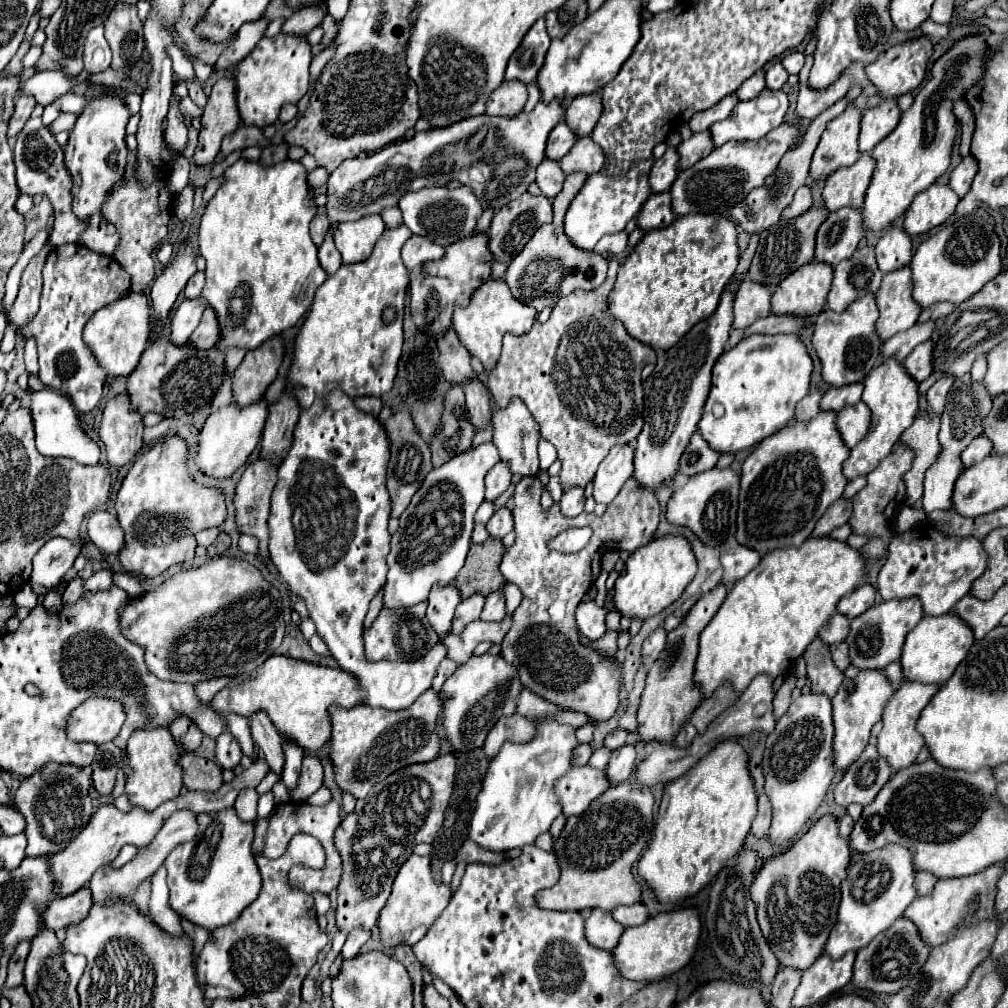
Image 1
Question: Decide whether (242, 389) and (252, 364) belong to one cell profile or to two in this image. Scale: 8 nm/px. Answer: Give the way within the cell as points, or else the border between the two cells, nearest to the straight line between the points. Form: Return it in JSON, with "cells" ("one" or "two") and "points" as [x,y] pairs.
{"cells":"one","points":[[247,375]]}

